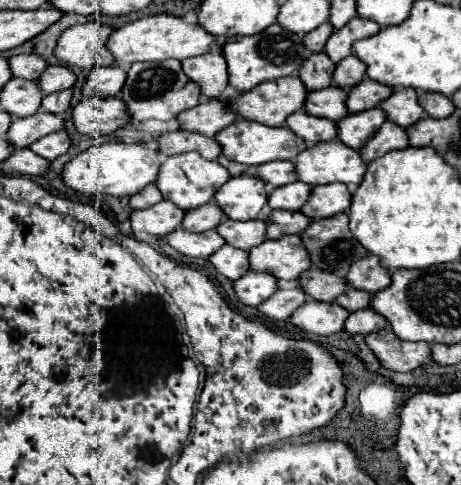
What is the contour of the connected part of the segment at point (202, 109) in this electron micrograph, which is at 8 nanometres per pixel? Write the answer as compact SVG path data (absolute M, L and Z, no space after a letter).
M210 99L206 103L200 103L184 113L180 113L176 119L178 119L180 129L184 129L184 131L214 137L214 133L228 127L236 119L236 115L230 113L230 109L224 107L224 103L220 99Z

